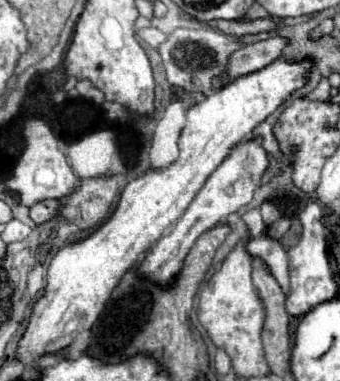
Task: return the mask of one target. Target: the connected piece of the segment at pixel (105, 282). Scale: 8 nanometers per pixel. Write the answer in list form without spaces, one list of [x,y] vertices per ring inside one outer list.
[[[277,58],[263,70],[229,80],[223,88],[211,92],[203,102],[189,108],[187,124],[179,136],[179,150],[181,150],[179,158],[165,170],[159,170],[159,172],[149,170],[147,174],[129,182],[121,192],[121,200],[119,200],[119,206],[115,208],[113,216],[83,242],[63,246],[51,260],[49,272],[47,272],[47,290],[35,302],[29,326],[19,342],[19,360],[21,362],[29,364],[47,352],[57,352],[57,350],[69,346],[81,330],[91,328],[95,324],[95,320],[99,318],[99,314],[103,312],[103,308],[111,296],[111,290],[117,286],[121,276],[137,262],[141,252],[147,252],[163,236],[163,232],[167,232],[181,218],[181,214],[187,210],[187,206],[191,204],[195,194],[201,190],[201,186],[205,184],[209,174],[225,160],[225,156],[231,152],[231,148],[235,144],[239,144],[241,140],[249,138],[251,132],[267,116],[271,116],[295,90],[303,88],[309,82],[311,68],[313,68],[313,60],[309,60],[309,58],[305,58],[301,62],[287,62],[285,58]]]

